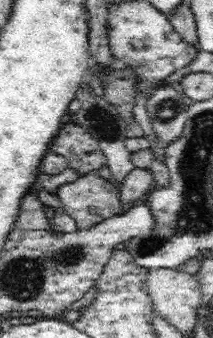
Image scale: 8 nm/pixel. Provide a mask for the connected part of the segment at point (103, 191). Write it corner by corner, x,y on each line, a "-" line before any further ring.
93,172
62,184
56,194
63,203
63,210
75,220
78,229
84,230
107,218
123,213
120,190
121,187
118,187
113,181
104,179
97,172

